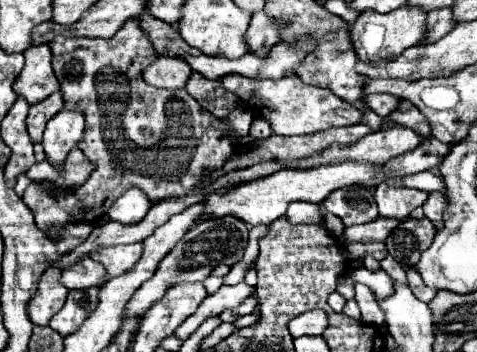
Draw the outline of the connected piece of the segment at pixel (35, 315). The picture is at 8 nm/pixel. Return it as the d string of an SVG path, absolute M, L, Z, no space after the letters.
M48 268L42 274L38 292L28 302L28 318L34 324L46 326L50 316L54 316L66 302L68 290L60 284L60 268Z

